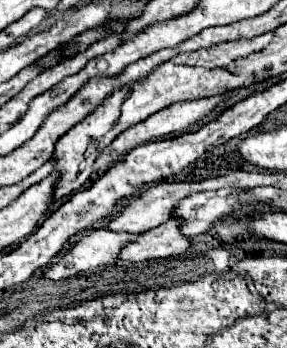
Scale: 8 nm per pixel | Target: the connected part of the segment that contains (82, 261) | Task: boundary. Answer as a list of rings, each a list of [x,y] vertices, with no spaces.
[[[92,229],[88,235],[84,235],[58,263],[54,263],[44,275],[58,281],[66,277],[74,277],[82,271],[94,269],[98,265],[104,265],[118,257],[118,251],[130,239],[138,239],[136,235],[130,235],[126,231],[106,231],[106,229]]]

